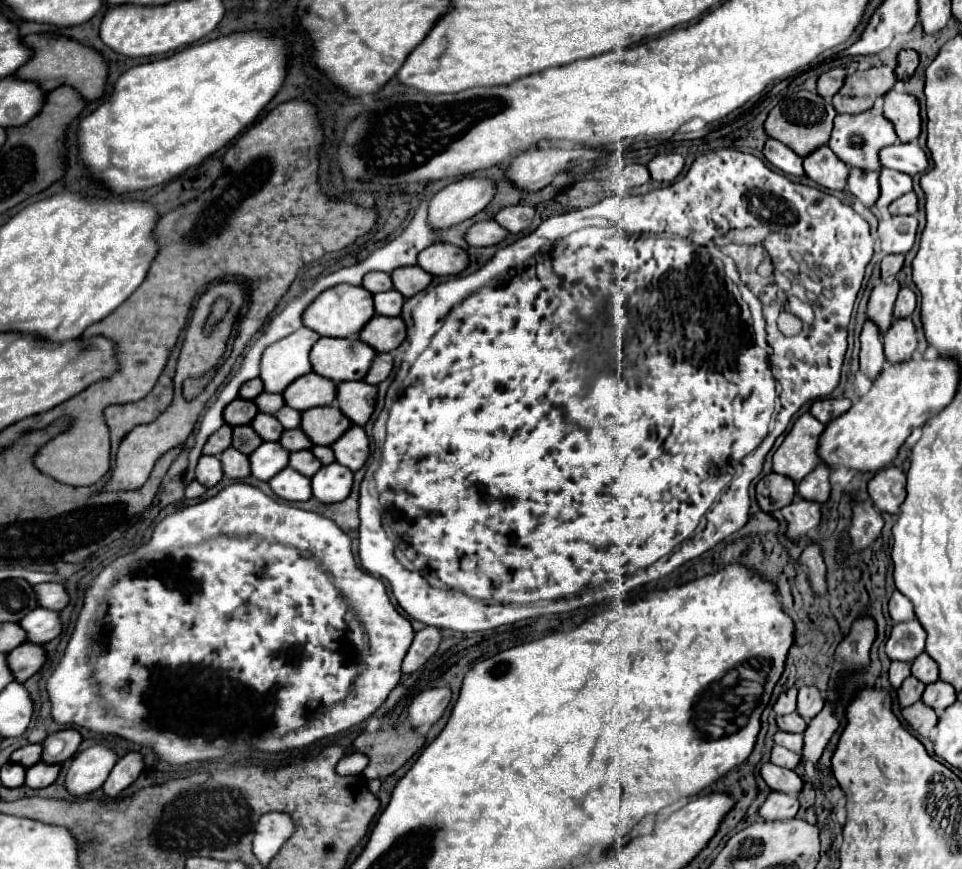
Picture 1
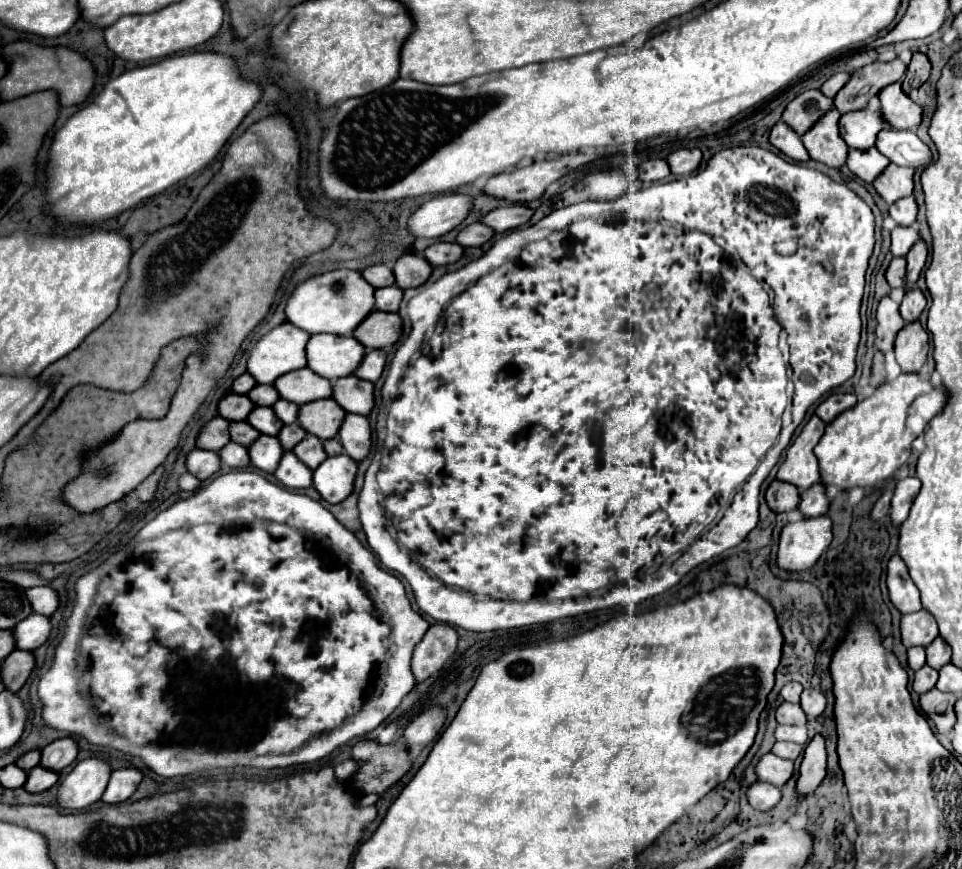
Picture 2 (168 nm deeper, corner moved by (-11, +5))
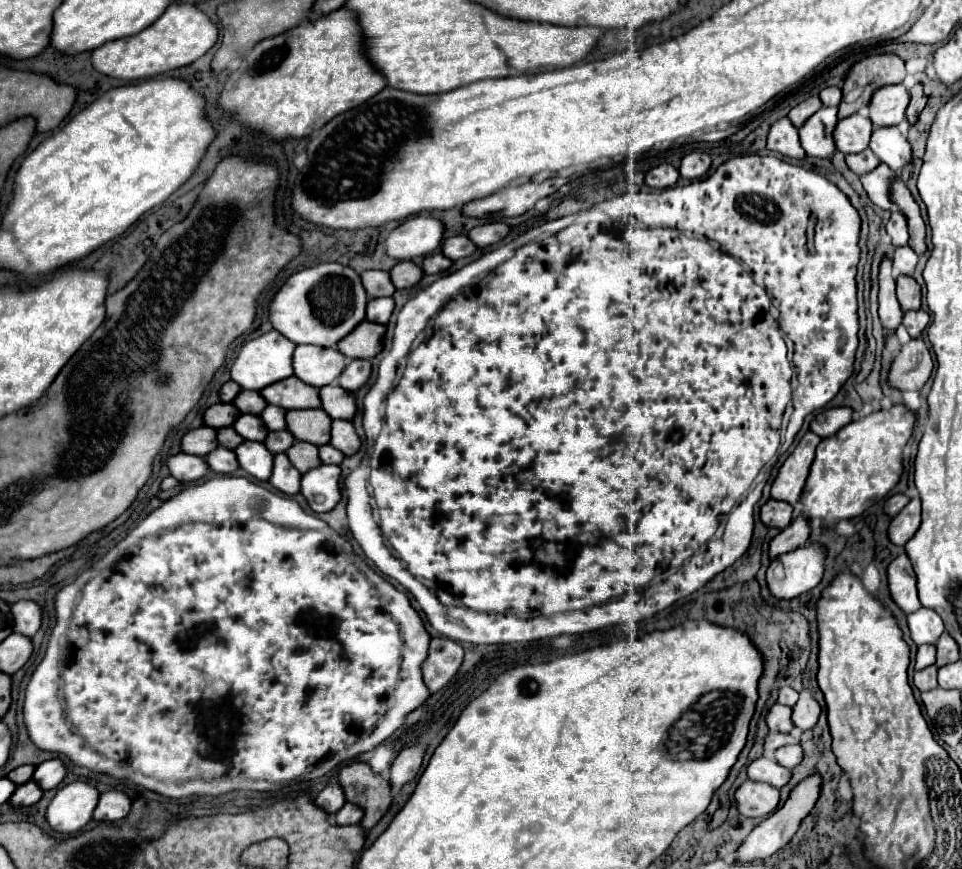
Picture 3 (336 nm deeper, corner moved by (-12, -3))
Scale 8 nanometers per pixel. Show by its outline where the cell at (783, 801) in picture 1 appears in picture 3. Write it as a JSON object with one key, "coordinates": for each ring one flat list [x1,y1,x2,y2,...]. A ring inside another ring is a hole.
{"coordinates":[[745,781,737,791,737,809,745,817,767,817,779,803,779,791,769,783]]}

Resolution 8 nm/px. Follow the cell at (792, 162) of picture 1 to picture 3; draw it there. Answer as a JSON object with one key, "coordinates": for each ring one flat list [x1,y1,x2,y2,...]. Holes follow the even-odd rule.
{"coordinates":[[783,117,771,125,769,135,767,135,767,149,777,151,777,153,791,157,791,159,803,159,805,157,805,151,799,143,797,129,793,127,793,123,787,117]]}

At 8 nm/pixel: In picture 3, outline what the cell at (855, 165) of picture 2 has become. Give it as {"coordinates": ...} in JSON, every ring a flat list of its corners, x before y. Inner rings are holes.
{"coordinates":[[865,149,865,153,859,153,859,155,847,155,845,161,847,161,849,169,859,177,865,173,871,173,881,163,881,161,877,161,877,157,871,149]]}

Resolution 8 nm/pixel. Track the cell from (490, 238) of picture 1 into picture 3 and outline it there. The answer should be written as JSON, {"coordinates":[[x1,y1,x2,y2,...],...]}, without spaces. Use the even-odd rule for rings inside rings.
{"coordinates":[[457,235,457,237,451,237,451,239,443,241,443,255,453,259,453,261,471,255,475,249,477,249,475,243,467,235]]}

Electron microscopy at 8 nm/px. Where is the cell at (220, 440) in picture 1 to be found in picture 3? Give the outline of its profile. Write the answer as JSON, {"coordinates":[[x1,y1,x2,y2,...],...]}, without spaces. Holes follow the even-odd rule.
{"coordinates":[[207,425,189,431,183,439,181,439,181,449,183,453,191,453,191,455,199,455,199,457,207,457,213,449,219,447,217,441,217,431,209,429]]}

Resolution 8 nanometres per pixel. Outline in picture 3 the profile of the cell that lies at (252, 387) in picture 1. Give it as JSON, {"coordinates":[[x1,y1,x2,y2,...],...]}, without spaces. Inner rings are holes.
{"coordinates":[[229,381,229,383,225,383,223,387,221,387,221,401,225,401,225,403,231,403,235,397,237,397,237,393,241,391,241,387,235,383,235,381]]}

